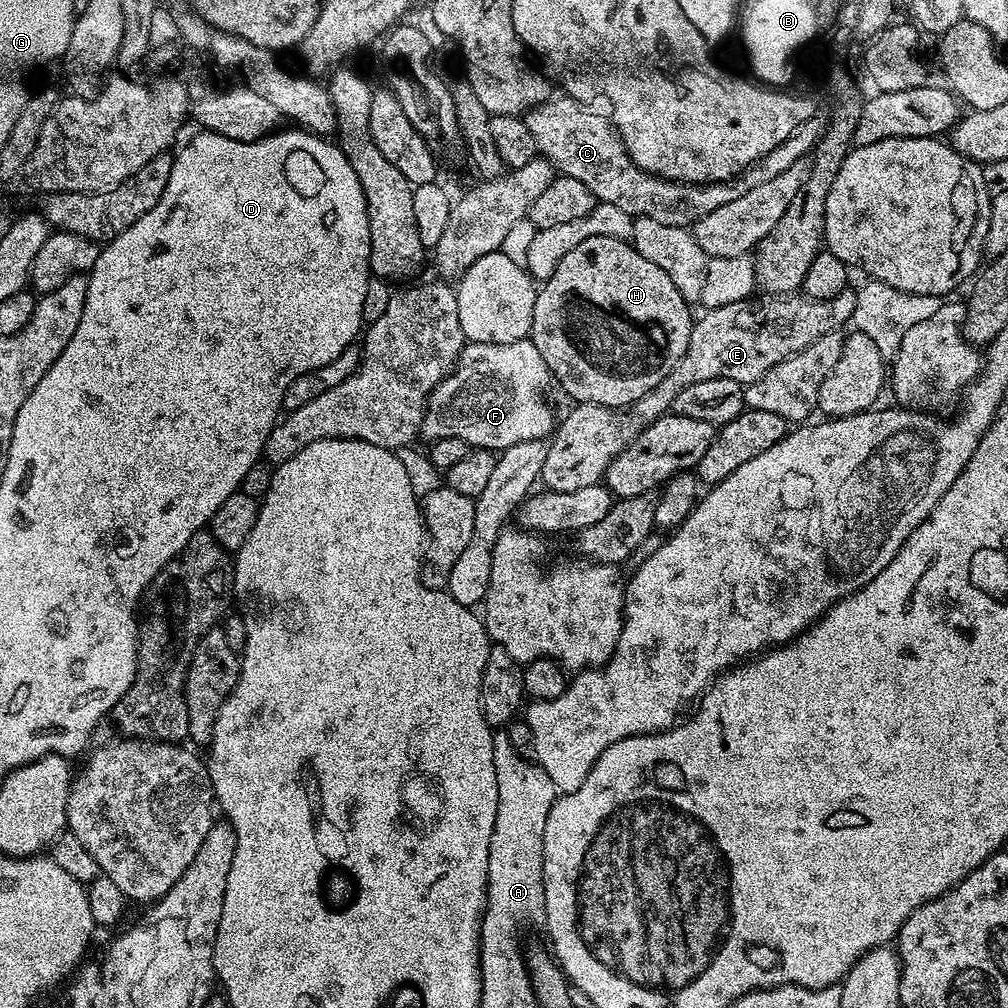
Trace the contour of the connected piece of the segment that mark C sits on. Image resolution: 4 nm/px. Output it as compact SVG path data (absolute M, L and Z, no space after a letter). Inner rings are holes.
M567 94L559 95L543 100L523 117L526 126L530 126L530 134L534 134L537 153L550 161L559 175L578 178L578 182L582 182L582 186L586 186L599 203L618 206L634 218L645 216L665 226L686 229L691 229L698 218L706 218L710 210L718 210L718 206L726 206L726 202L742 198L742 194L754 190L754 186L770 182L770 178L782 174L788 167L794 166L794 162L805 159L828 125L828 116L824 114L806 118L806 122L799 124L786 142L774 146L768 156L750 165L745 172L739 172L735 178L716 180L713 184L684 184L680 180L663 180L661 176L642 170L624 149L607 115L599 116L591 112L587 103L574 100Z

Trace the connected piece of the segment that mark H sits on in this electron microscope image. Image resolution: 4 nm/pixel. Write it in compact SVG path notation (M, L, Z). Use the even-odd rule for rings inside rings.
M595 236L586 238L586 242L578 242L578 246L574 246L574 250L570 250L570 254L566 254L566 258L562 258L562 262L558 262L558 270L554 270L554 274L550 274L550 278L539 285L534 302L530 339L532 345L538 350L538 354L542 354L542 362L546 362L551 379L555 383L556 380L560 383L561 390L572 399L572 402L601 404L613 410L624 410L638 398L642 398L642 394L646 394L646 390L654 390L654 386L658 386L658 382L662 382L662 378L666 378L666 374L670 374L674 362L678 362L678 358L682 358L682 354L686 354L686 346L690 342L694 323L692 311L690 305L682 298L682 294L678 294L678 286L674 286L674 282L670 282L666 270L654 266L654 262L650 262L650 258L642 258L642 254L638 254L638 250L633 248L629 241Z

